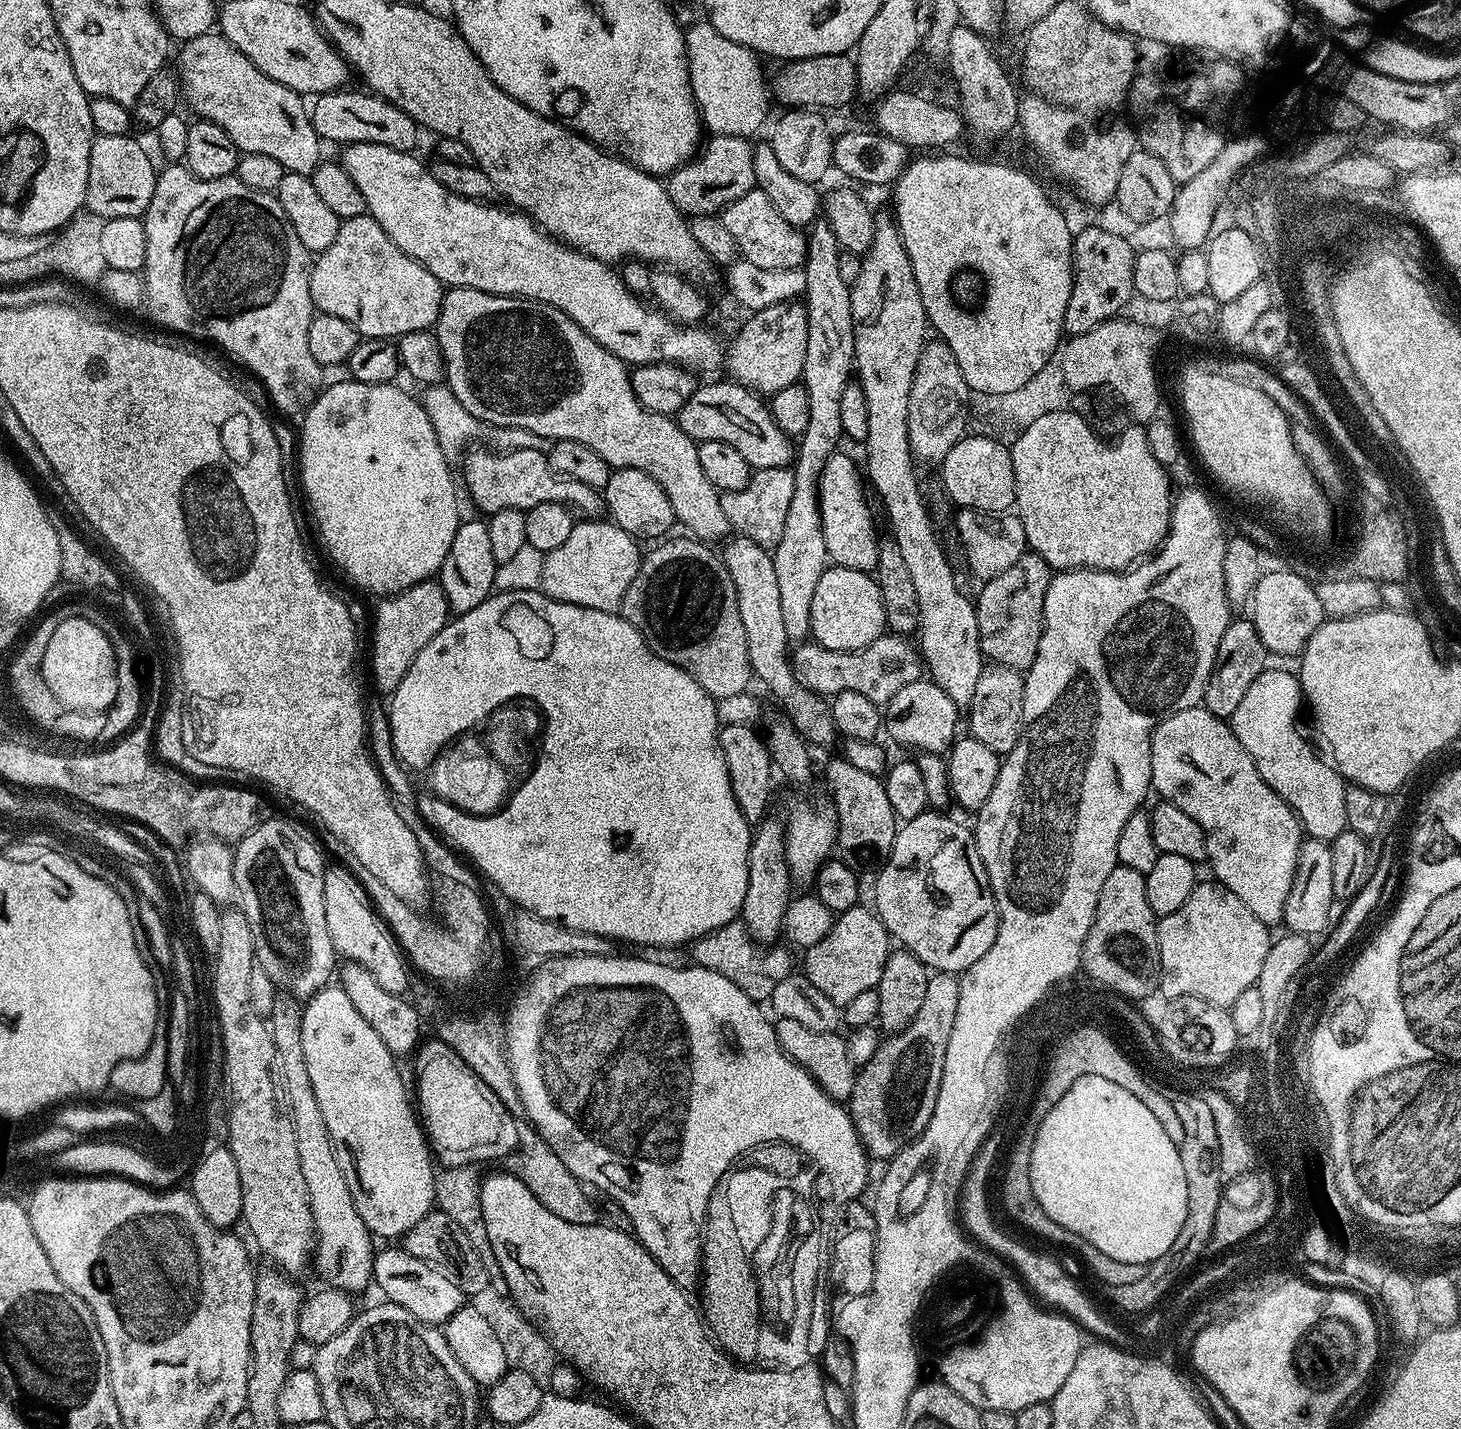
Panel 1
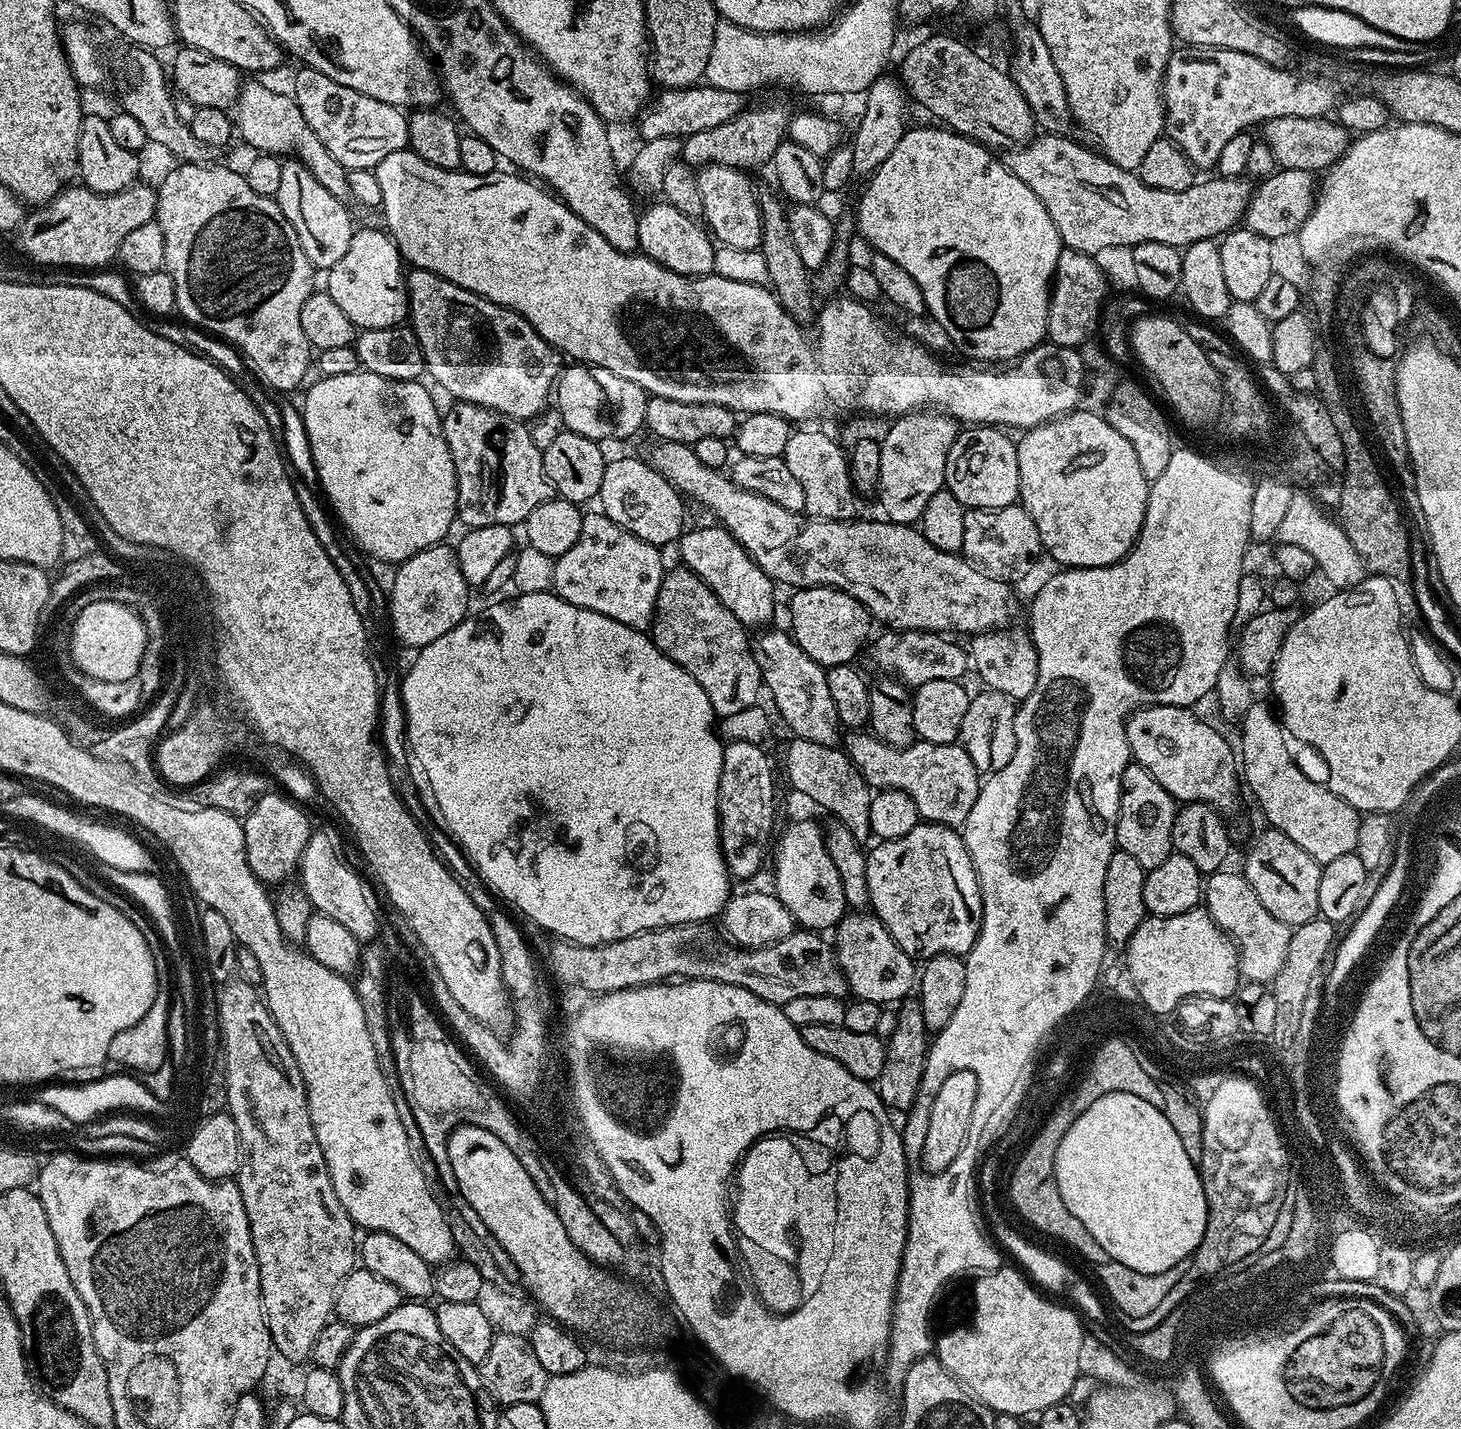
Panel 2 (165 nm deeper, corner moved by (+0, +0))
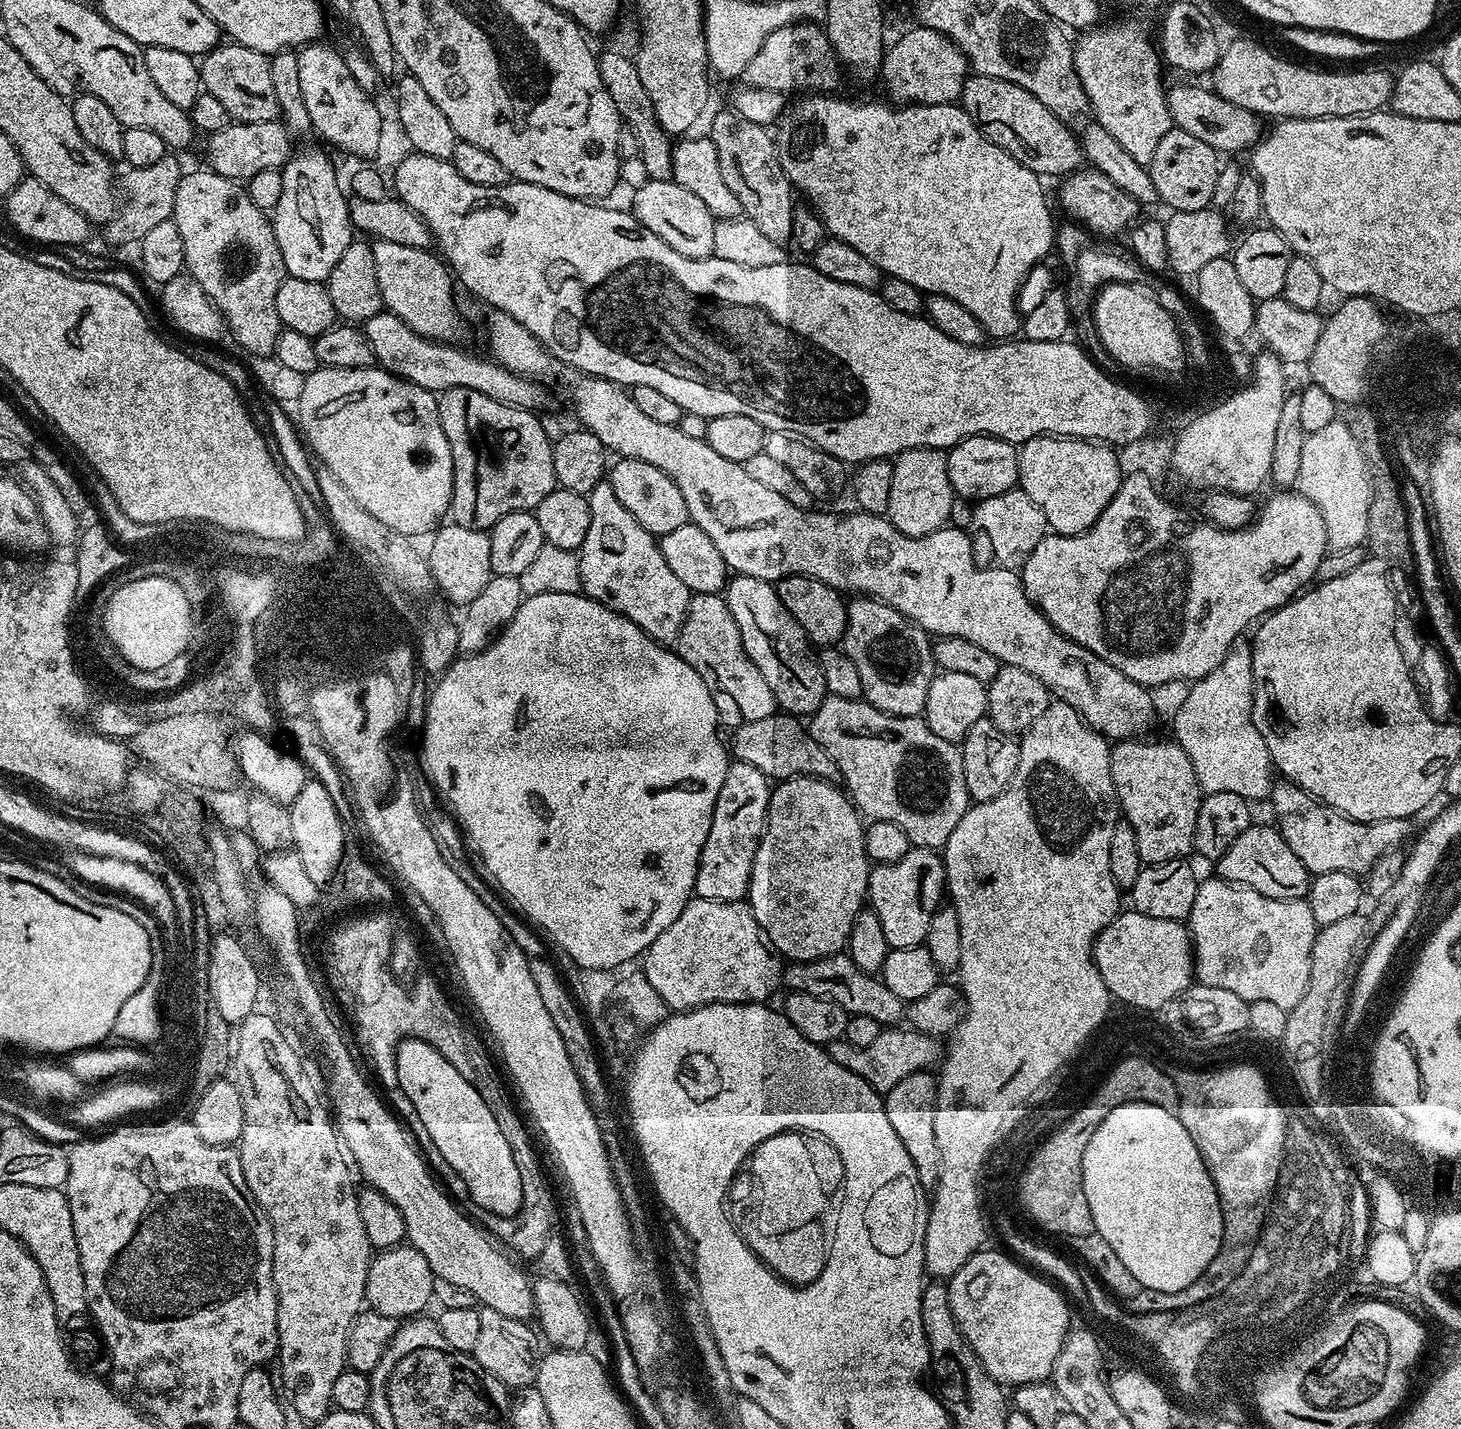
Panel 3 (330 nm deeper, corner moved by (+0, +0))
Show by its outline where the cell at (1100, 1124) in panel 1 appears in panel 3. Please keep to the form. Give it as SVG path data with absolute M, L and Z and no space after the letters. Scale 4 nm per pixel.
M1130 1101L1128 1104L1122 1104L1110 1111L1110 1114L1102 1119L1100 1127L1093 1137L1096 1140L1096 1152L1092 1152L1092 1166L1090 1166L1092 1188L1088 1192L1088 1200L1094 1201L1096 1223L1102 1225L1104 1233L1110 1234L1112 1248L1120 1251L1120 1256L1128 1256L1128 1260L1138 1260L1138 1268L1144 1272L1146 1280L1164 1280L1164 1282L1172 1282L1178 1286L1188 1284L1192 1280L1192 1276L1196 1276L1196 1272L1200 1272L1200 1267L1203 1264L1208 1264L1216 1246L1222 1246L1222 1240L1218 1234L1218 1210L1214 1210L1215 1193L1211 1192L1210 1185L1208 1185L1208 1180L1212 1175L1202 1168L1200 1157L1194 1158L1197 1151L1197 1147L1194 1146L1194 1138L1191 1137L1190 1132L1175 1111L1142 1101Z

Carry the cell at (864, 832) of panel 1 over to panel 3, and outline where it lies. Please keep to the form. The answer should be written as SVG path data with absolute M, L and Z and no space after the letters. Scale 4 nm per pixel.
M773 714L758 718L758 722L746 722L731 735L731 755L762 770L762 774L766 774L769 781L779 782L795 776L817 776L819 780L830 781L837 779L836 764L830 754L826 754L826 750L822 750L822 746L814 742L807 727L791 714Z

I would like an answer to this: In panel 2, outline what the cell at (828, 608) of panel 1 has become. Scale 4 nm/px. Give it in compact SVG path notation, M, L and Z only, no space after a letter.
M797 588L791 595L792 601L788 604L788 616L792 619L790 635L810 659L827 670L839 664L852 664L863 648L865 651L873 635L874 621L858 598L837 588Z

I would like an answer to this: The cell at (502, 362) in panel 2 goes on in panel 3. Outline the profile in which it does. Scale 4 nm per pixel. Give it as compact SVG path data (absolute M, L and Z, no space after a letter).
M372 240L370 247L383 307L400 316L406 326L427 340L455 341L460 316L456 313L456 300L452 297L454 280L447 263L435 251L401 246L399 242Z

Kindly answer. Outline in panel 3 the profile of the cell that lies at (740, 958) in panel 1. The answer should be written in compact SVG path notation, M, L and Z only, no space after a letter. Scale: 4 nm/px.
M847 954L823 956L817 960L792 962L783 969L782 984L785 989L814 994L814 998L826 998L826 1002L834 1002L844 1012L874 1018L881 1026L896 1026L905 1019L906 1004L877 978L873 973L858 970Z

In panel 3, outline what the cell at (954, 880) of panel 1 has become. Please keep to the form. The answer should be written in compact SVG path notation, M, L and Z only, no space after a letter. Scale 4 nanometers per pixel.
M909 847L901 860L893 864L877 864L868 874L867 903L872 911L878 914L878 922L882 922L882 931L886 934L889 949L918 948L928 939L930 922L937 908L941 907L946 896L946 881L944 879L943 859L933 849Z

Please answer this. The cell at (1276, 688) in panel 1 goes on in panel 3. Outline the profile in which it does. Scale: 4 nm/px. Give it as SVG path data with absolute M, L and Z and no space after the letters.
M1281 779L1273 783L1270 805L1276 815L1274 821L1280 836L1302 858L1309 874L1330 874L1331 872L1351 872L1353 876L1363 877L1375 869L1376 863L1391 848L1399 848L1404 839L1413 835L1414 829L1408 820L1390 818L1378 822L1351 820L1329 804L1316 799L1310 792L1303 792L1296 784Z

